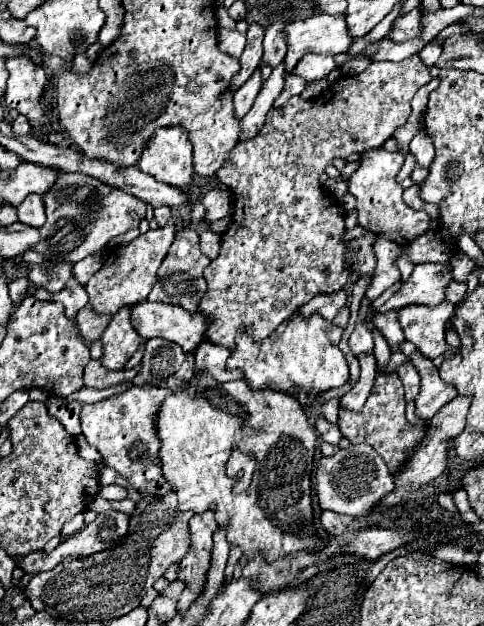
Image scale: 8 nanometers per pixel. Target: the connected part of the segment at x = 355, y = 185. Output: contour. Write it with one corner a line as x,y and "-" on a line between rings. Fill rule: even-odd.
377,148
377,150
367,150
361,154
361,164
359,168
351,174
349,178
349,192
357,198
357,218
359,224
373,230
375,236
379,238
391,238
397,244
405,246
409,242
413,242
415,238
419,238
421,234
425,234
429,230
429,214
425,210
413,210
409,208
401,194
403,188
397,184
397,172
403,166
405,156
401,152
387,152
385,148

